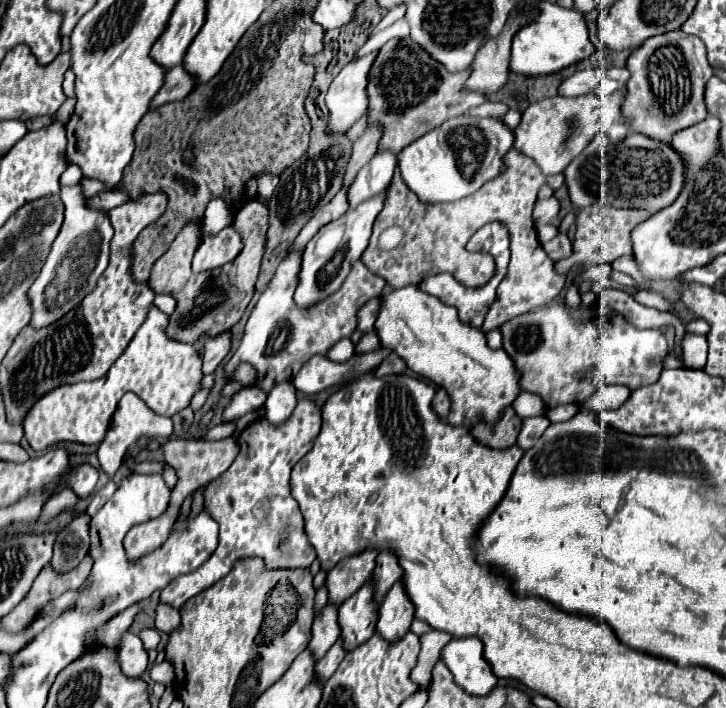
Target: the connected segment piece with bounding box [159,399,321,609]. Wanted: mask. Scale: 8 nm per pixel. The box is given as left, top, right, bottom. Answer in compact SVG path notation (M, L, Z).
M303 399L285 423L271 425L265 417L259 417L239 433L237 459L205 491L205 511L219 523L219 545L197 571L173 579L161 591L159 603L181 609L191 597L223 579L237 561L247 557L263 559L267 569L307 569L315 561L315 551L303 529L303 515L289 491L289 475L293 465L313 449L319 429L321 409Z

